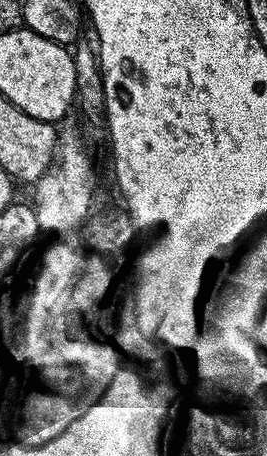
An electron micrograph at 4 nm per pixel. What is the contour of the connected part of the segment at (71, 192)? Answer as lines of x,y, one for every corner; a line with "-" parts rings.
65,122
59,128
55,155
46,173
33,184
30,203
35,219
43,232
58,233
60,237
80,226
89,218
94,191
94,165
92,155
80,140
80,131
74,124

